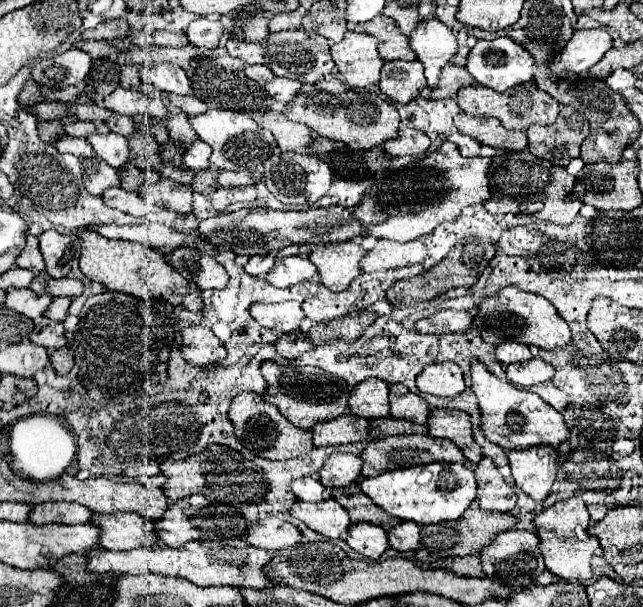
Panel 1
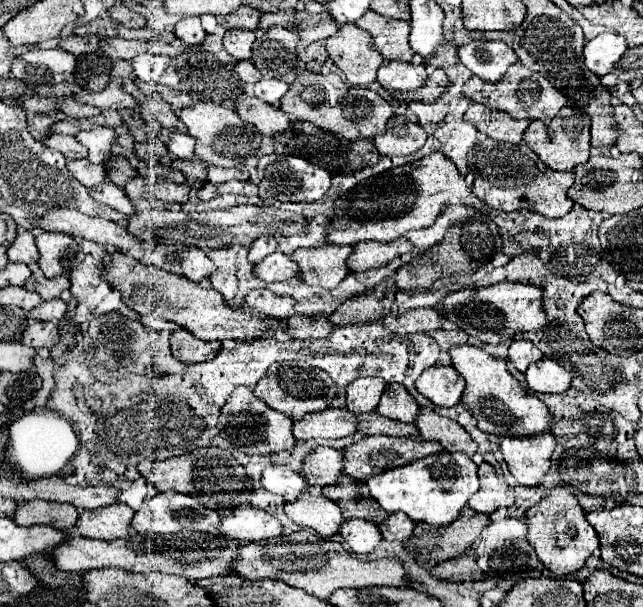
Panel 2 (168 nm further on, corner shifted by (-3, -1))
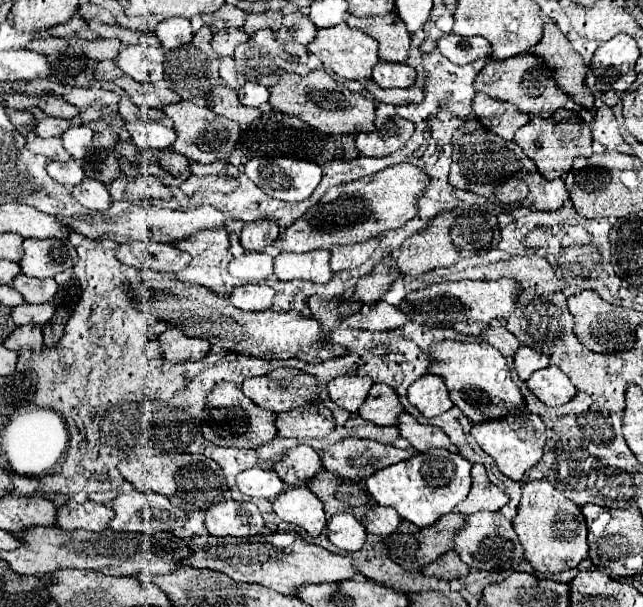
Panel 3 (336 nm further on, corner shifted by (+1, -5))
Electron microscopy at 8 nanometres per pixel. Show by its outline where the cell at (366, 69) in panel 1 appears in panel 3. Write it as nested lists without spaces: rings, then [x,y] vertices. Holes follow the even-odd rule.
[[[347,22],[337,24],[333,28],[327,28],[327,30],[319,30],[317,38],[307,46],[307,50],[311,54],[319,56],[319,60],[323,62],[325,68],[331,68],[337,76],[347,78],[347,80],[367,80],[367,78],[371,78],[371,70],[379,62],[375,40],[371,36],[367,36],[365,32],[349,28]]]

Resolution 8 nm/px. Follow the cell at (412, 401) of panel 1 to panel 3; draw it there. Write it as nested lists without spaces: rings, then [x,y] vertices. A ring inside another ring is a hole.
[[[373,384],[365,404],[359,408],[359,416],[363,420],[379,426],[395,426],[403,412],[405,410],[397,400],[395,390],[387,384]]]

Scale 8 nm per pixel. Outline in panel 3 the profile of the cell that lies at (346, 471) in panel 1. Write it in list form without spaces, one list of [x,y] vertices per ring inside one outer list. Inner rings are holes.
[[[301,444],[291,448],[273,468],[289,486],[305,486],[323,470],[323,462],[313,448]]]

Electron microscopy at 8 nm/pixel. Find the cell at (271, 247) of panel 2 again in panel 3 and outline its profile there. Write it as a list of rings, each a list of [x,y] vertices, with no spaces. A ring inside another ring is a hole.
[[[249,222],[241,230],[241,244],[247,252],[263,252],[279,238],[279,228],[273,222]]]

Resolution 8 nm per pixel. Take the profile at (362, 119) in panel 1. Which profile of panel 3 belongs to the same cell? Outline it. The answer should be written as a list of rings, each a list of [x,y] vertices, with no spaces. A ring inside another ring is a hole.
[[[313,70],[307,76],[283,74],[279,82],[271,88],[269,104],[273,110],[279,110],[289,116],[301,118],[311,128],[317,128],[325,134],[361,134],[375,128],[375,102],[363,98],[357,92],[347,90],[343,84],[335,82],[325,70]]]

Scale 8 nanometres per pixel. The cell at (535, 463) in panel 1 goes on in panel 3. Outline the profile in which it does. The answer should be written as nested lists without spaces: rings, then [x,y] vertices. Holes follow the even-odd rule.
[[[529,410],[511,412],[511,416],[507,416],[503,420],[477,424],[477,426],[473,426],[471,434],[477,440],[477,444],[497,462],[499,470],[511,480],[521,480],[529,468],[537,466],[537,462],[543,456],[543,446],[547,440],[545,424],[541,422],[541,418],[537,414],[533,414]]]

